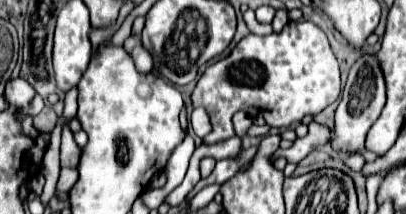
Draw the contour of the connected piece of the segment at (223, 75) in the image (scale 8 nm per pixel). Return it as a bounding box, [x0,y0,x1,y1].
[191,21,339,145]

